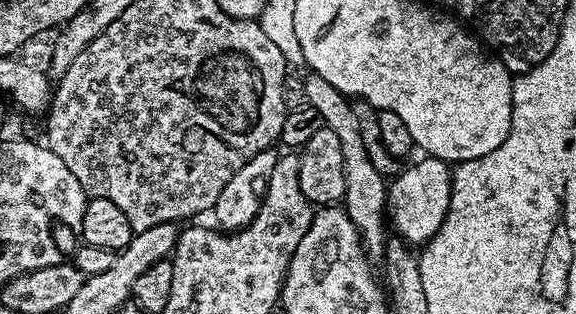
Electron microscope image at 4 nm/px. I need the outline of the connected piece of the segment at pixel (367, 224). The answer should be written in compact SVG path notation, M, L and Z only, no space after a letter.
M313 72L307 73L307 75L303 77L304 93L308 100L307 105L318 110L325 127L333 130L338 137L338 142L341 143L346 185L342 207L348 213L350 222L354 222L364 247L364 253L368 255L369 261L383 261L384 241L386 239L384 224L386 228L386 209L388 206L386 178L371 165L370 156L366 153L366 146L363 145L362 137L359 135L359 125L355 120L351 101L340 91L335 90L334 86L331 86L330 82L322 78L321 75Z

